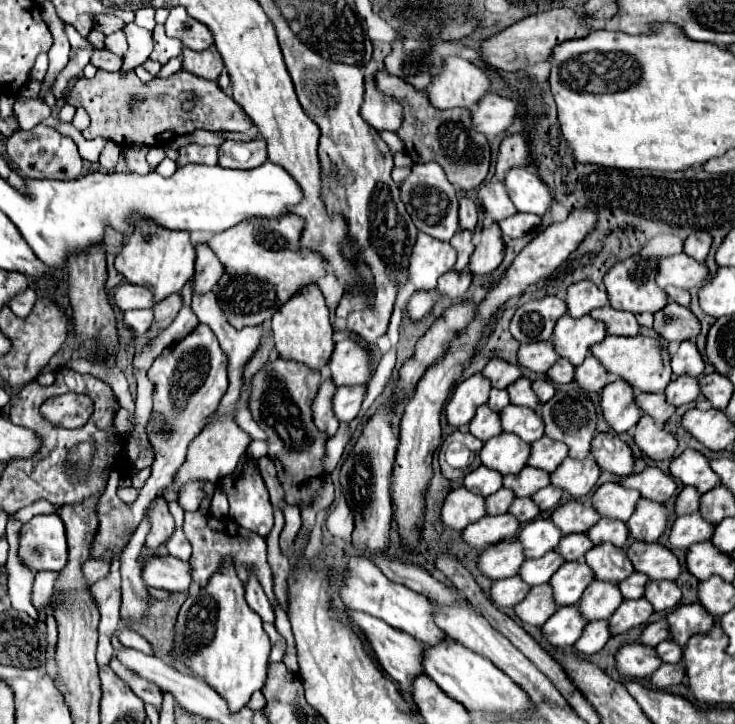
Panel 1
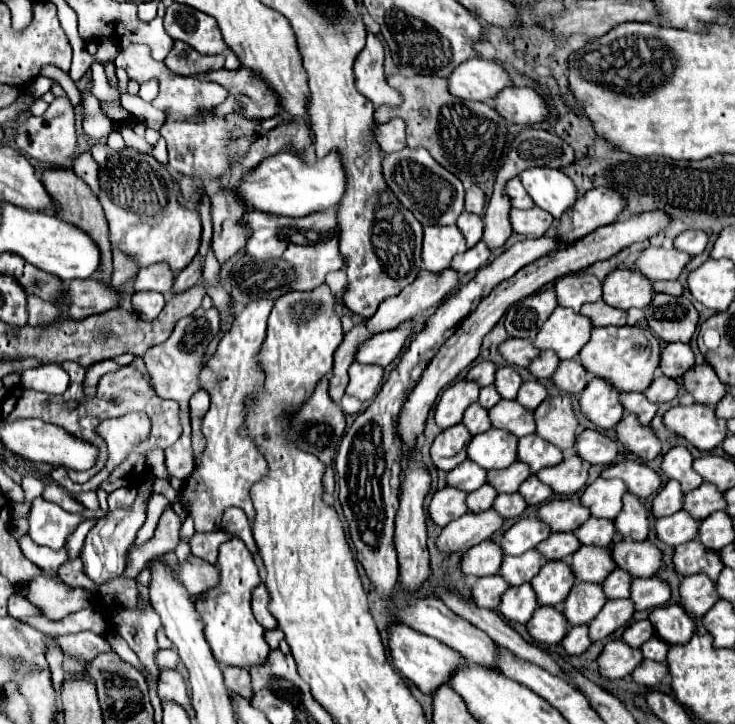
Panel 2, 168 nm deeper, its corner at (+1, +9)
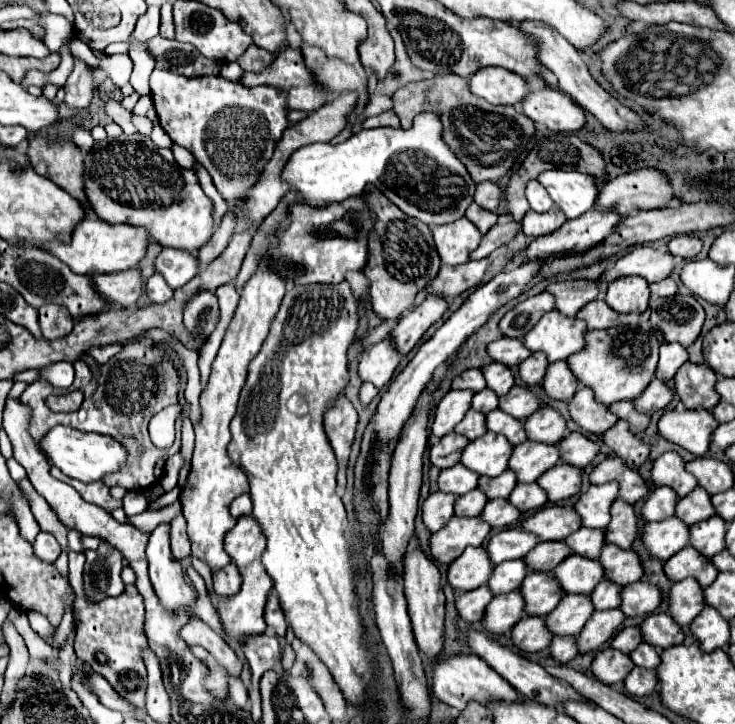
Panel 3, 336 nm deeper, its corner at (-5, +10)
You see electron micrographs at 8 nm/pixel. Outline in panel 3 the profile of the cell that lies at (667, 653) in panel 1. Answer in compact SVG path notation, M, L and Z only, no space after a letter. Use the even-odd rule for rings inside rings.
M640 644L634 652L630 652L630 660L634 662L634 666L646 668L646 670L654 670L658 668L658 654L650 644Z

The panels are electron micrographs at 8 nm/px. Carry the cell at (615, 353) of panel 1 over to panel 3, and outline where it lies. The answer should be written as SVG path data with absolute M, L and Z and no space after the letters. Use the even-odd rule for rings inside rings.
M634 328L590 330L586 332L586 348L576 352L574 356L568 356L566 362L578 382L590 388L600 404L610 406L612 402L620 400L636 400L646 390L656 372L658 348L660 342L652 332Z

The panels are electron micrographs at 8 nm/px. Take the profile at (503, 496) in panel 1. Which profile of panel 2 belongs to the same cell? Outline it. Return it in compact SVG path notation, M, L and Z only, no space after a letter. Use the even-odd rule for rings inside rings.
M484 483L480 489L476 489L476 491L472 491L472 493L468 493L468 509L472 511L472 513L478 513L478 511L486 511L486 509L490 509L492 507L492 503L494 503L494 499L496 499L496 489L492 489L492 485L490 483Z

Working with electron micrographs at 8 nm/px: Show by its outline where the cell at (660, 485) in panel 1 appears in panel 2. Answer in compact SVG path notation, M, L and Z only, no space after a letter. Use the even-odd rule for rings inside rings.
M640 459L636 461L620 461L610 465L608 469L602 471L604 479L622 479L628 485L628 491L638 495L640 499L646 499L654 493L658 493L658 489L662 487L662 477L650 469L646 463L642 463Z

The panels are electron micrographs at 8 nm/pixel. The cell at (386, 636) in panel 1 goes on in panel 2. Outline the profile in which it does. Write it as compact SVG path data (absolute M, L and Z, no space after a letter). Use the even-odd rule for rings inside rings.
M388 623L388 645L390 645L390 655L392 655L394 667L426 695L434 693L436 687L446 683L450 679L452 671L456 671L464 663L462 657L454 649L450 649L444 643L436 641L434 637L422 635L402 623Z

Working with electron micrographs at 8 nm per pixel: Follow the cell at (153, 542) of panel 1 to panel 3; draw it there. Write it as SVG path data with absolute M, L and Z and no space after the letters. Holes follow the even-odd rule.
M178 514L172 522L170 522L172 530L170 530L170 536L172 536L172 552L178 560L184 560L190 556L190 540L188 540L188 534L186 534L186 520L182 514Z

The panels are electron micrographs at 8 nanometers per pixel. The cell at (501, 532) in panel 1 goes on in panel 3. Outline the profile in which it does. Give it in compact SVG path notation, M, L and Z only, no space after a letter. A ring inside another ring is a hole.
M452 516L438 532L430 536L430 556L436 562L450 564L468 546L482 546L490 534L490 526L476 518Z

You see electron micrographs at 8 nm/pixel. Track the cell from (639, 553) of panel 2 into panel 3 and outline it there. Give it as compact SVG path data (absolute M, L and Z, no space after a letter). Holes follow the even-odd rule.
M604 546L598 562L602 564L602 570L606 570L604 578L618 584L618 586L638 582L644 574L640 558L632 550L620 550L616 546Z

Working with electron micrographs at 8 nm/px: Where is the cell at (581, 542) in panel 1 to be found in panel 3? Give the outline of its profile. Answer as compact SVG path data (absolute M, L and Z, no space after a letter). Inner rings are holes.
M540 542L524 556L524 562L530 570L552 572L570 554L572 550L564 542Z

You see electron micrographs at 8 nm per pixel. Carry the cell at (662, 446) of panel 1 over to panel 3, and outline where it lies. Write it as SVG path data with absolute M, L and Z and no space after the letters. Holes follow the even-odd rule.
M618 420L608 432L604 432L602 442L618 456L628 468L638 468L650 454L650 446L628 430L624 420Z

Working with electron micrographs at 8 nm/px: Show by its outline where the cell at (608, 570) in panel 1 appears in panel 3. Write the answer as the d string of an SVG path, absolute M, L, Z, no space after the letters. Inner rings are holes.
M572 554L562 564L558 564L552 574L564 594L590 594L602 580L604 570L598 560Z

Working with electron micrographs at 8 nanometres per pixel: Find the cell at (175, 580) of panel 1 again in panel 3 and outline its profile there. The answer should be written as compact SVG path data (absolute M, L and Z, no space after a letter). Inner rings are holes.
M230 562L222 570L216 570L212 578L214 578L214 590L218 596L234 596L242 586L242 576L234 562Z

